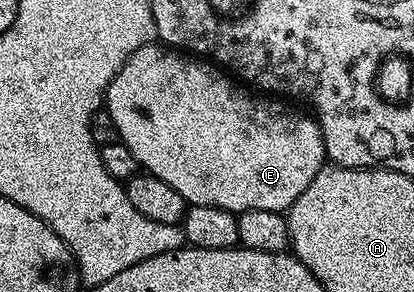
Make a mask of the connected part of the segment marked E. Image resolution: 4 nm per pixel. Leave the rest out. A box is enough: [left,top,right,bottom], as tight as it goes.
[105,42,327,214]

